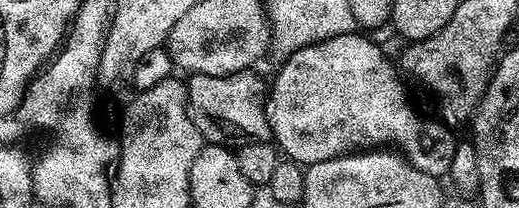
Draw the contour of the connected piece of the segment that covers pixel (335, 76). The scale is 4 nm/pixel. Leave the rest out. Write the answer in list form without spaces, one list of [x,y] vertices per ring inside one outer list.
[[[360,31],[334,35],[316,45],[302,47],[283,58],[284,66],[277,71],[276,78],[270,81],[264,107],[279,152],[287,160],[307,167],[353,151],[391,147],[399,151],[414,167],[418,167],[418,171],[426,171],[437,179],[443,178],[448,172],[448,168],[444,166],[444,153],[454,153],[457,147],[444,145],[444,132],[449,126],[443,120],[431,121],[428,117],[416,114],[416,109],[408,102],[408,93],[404,90],[405,78],[368,37],[371,36]]]

